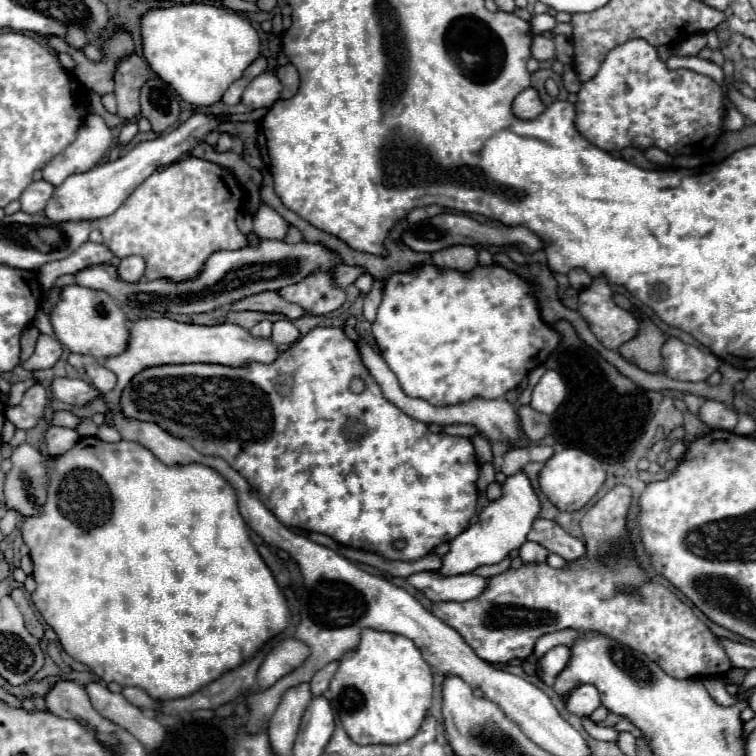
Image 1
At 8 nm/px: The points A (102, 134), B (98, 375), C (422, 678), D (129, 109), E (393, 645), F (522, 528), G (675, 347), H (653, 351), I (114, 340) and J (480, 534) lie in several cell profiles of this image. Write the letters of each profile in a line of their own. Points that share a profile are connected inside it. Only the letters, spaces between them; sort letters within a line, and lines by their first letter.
A
B
C E
D
F J
G
H
I

